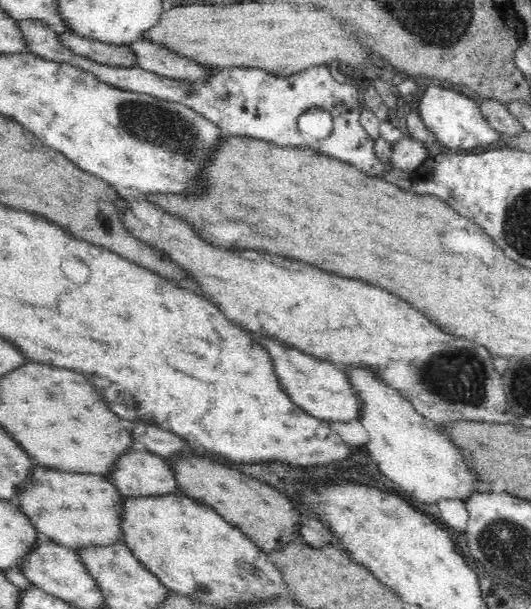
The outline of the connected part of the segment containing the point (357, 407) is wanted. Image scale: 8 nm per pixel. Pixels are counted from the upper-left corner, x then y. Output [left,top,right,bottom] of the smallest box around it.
[259,339,363,423]

